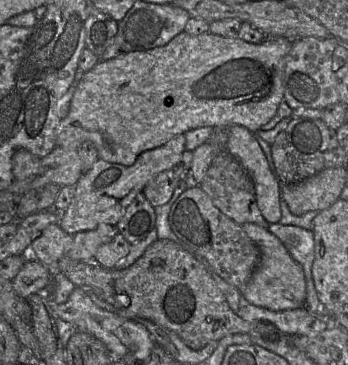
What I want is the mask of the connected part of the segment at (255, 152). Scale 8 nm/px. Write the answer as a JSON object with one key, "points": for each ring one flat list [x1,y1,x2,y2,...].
{"points":[[239,125,214,128,227,129,226,149,252,179,256,202,263,217,269,224,279,223,282,216,282,184,271,168,255,133]]}

